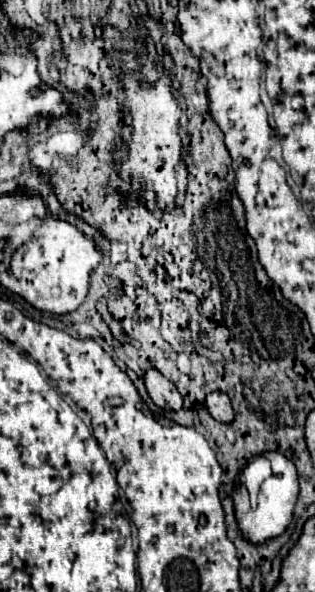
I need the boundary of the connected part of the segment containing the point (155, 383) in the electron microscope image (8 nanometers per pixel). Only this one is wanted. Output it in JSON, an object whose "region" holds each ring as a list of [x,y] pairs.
{"region":[[[147,370],[145,374],[145,388],[151,396],[151,400],[165,410],[181,410],[183,398],[175,384],[171,384],[159,370]]]}

